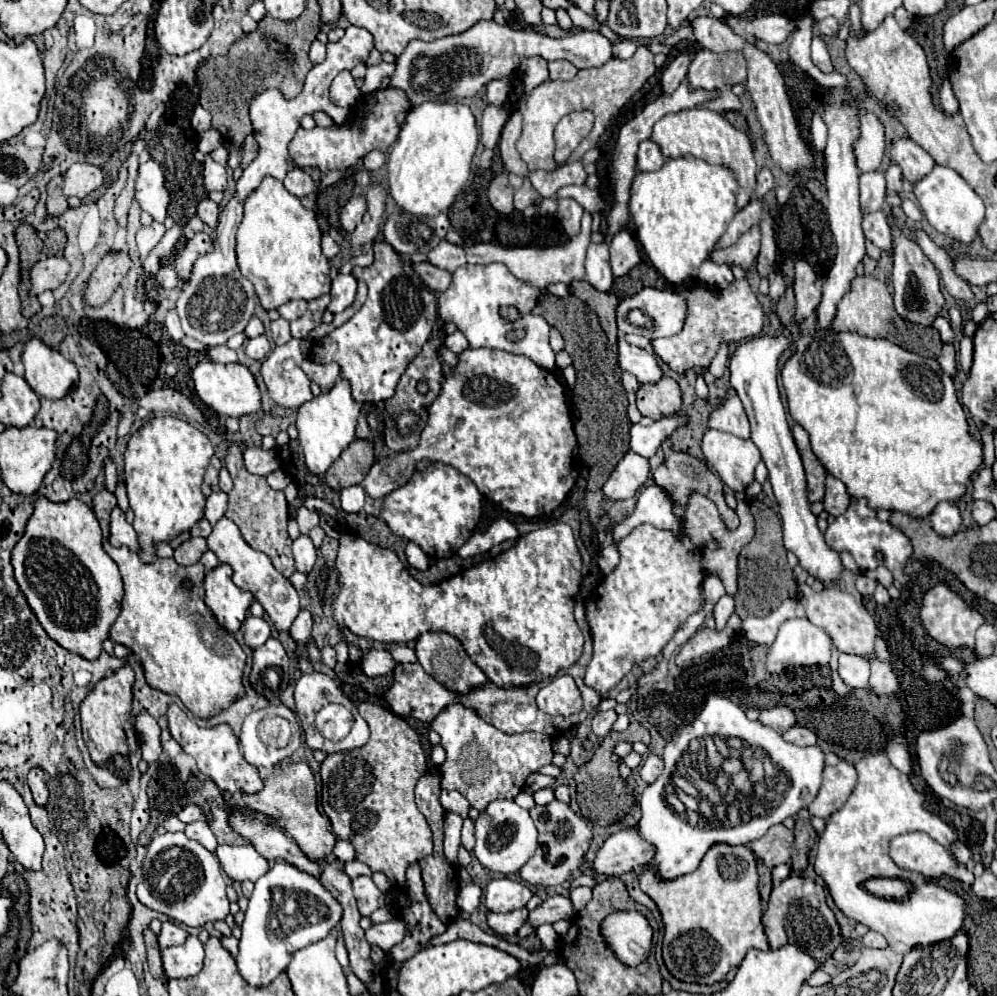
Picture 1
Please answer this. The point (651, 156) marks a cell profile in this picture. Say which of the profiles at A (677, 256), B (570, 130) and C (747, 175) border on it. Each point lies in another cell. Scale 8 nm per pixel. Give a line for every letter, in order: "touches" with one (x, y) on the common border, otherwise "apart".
A: touches (653, 170)
B: apart
C: touches (659, 147)

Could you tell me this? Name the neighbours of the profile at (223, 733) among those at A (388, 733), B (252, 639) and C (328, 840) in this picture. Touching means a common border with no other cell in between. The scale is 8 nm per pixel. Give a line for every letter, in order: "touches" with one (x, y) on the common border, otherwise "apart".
A: apart
B: apart
C: touches (257, 790)

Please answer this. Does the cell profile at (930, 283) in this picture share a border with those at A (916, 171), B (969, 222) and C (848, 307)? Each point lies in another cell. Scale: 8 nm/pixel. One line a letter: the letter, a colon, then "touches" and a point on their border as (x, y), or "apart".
A: apart
B: apart
C: touches (905, 318)

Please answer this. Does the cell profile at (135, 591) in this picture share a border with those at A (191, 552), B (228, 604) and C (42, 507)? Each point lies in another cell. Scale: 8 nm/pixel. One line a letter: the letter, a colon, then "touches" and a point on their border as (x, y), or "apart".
A: touches (184, 564)
B: touches (210, 608)
C: touches (117, 567)

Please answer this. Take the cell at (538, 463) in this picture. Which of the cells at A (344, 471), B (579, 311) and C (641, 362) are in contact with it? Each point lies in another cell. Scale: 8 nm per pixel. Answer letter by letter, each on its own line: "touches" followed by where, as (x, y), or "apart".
A: touches (369, 470)
B: touches (576, 439)
C: apart

